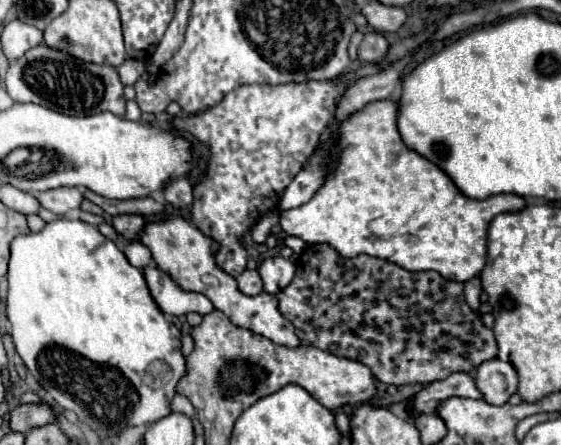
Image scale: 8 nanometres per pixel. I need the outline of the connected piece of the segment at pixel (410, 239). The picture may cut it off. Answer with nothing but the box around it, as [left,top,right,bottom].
[279,100,527,282]

